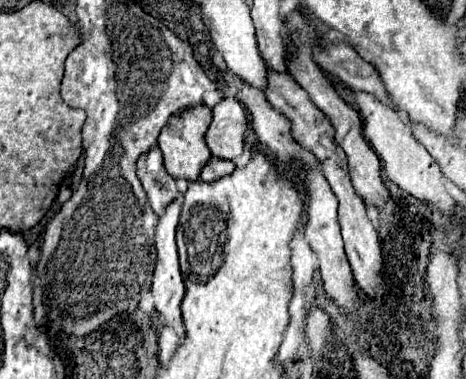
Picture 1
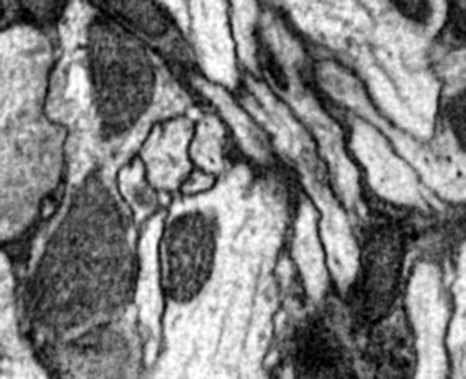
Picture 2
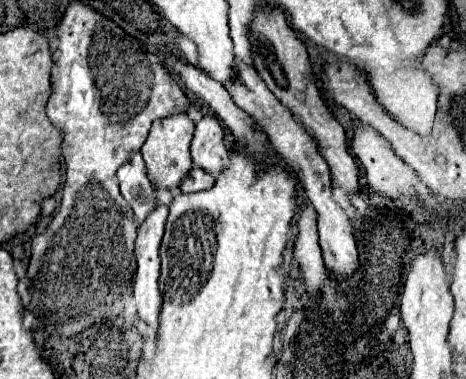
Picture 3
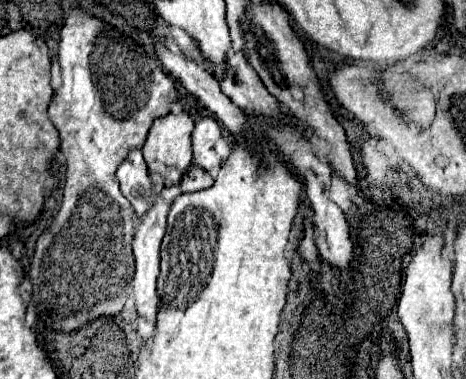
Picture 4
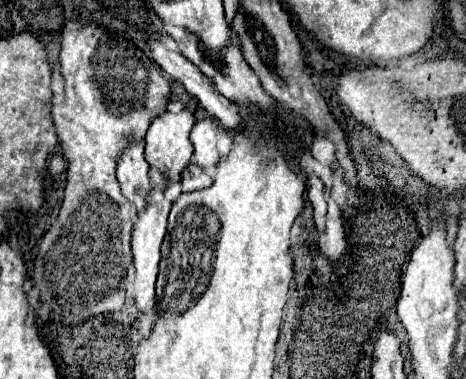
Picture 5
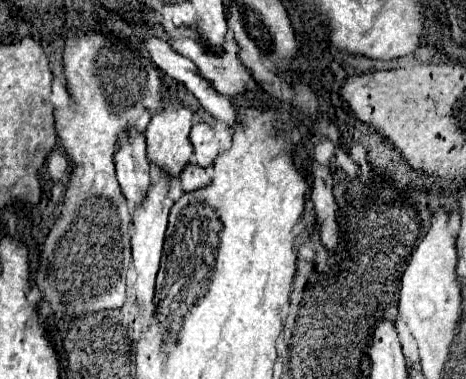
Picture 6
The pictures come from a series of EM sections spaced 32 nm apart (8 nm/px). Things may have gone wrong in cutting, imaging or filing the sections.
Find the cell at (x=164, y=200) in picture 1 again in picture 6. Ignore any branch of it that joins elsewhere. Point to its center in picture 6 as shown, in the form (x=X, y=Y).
(x=133, y=169)

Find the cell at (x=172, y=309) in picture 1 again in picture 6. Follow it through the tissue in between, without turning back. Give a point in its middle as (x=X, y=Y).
(x=150, y=222)

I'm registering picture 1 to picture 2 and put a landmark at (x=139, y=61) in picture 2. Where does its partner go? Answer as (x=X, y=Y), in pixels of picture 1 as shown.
(x=158, y=47)

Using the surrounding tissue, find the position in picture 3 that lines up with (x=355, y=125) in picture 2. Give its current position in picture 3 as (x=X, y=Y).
(x=355, y=125)

